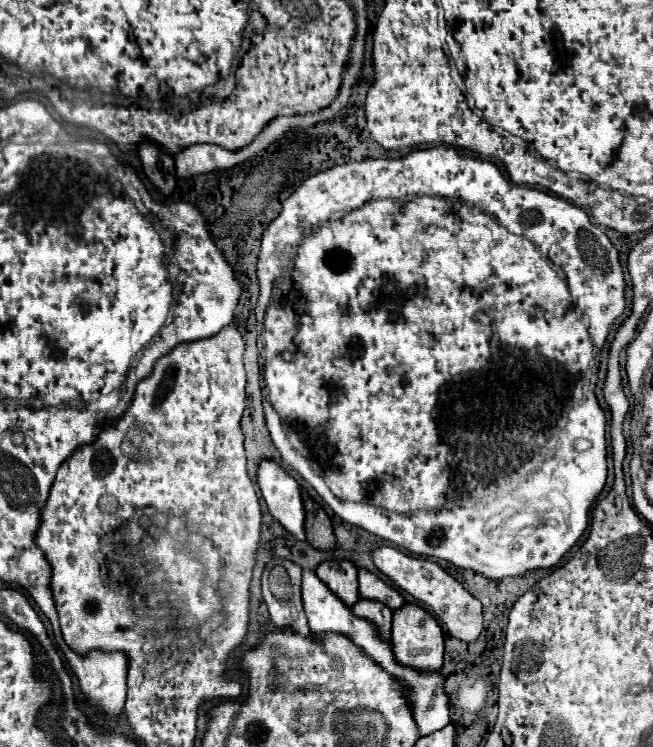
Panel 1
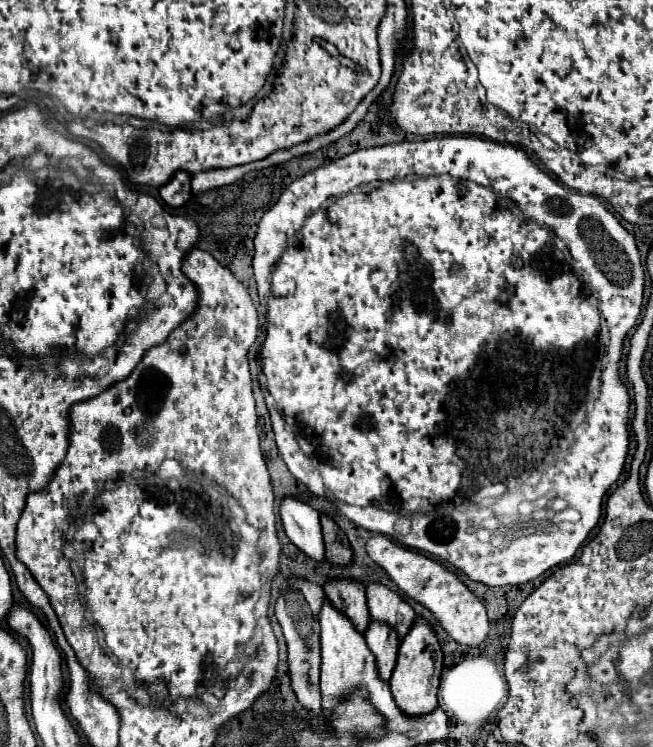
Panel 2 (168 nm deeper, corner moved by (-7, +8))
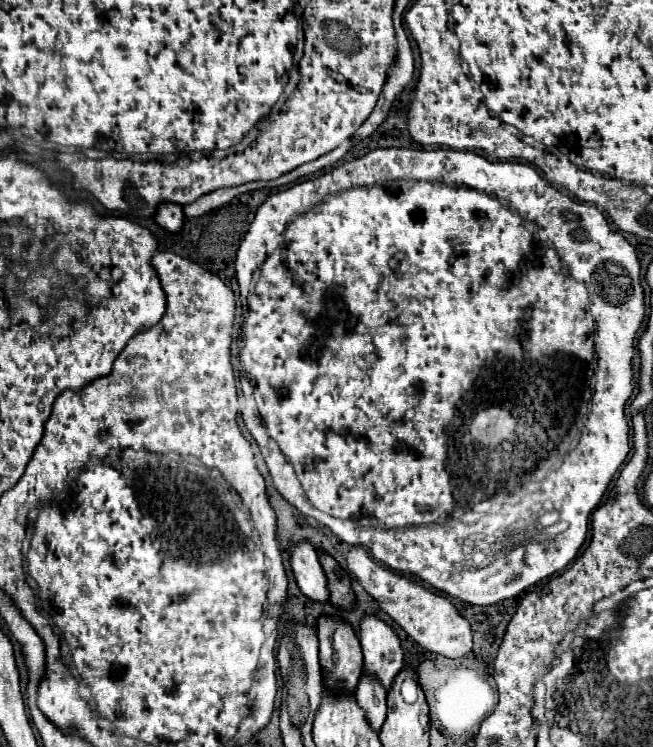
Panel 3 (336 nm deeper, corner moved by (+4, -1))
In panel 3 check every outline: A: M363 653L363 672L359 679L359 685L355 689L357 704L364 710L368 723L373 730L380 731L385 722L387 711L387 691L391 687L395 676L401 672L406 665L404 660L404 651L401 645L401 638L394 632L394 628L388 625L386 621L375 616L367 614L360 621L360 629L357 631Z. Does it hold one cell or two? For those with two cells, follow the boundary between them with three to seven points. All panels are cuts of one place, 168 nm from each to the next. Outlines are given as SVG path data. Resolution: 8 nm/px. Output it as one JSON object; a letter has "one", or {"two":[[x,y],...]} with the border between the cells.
{"A":{"two":[[363,672],[372,674],[387,690]]}}

